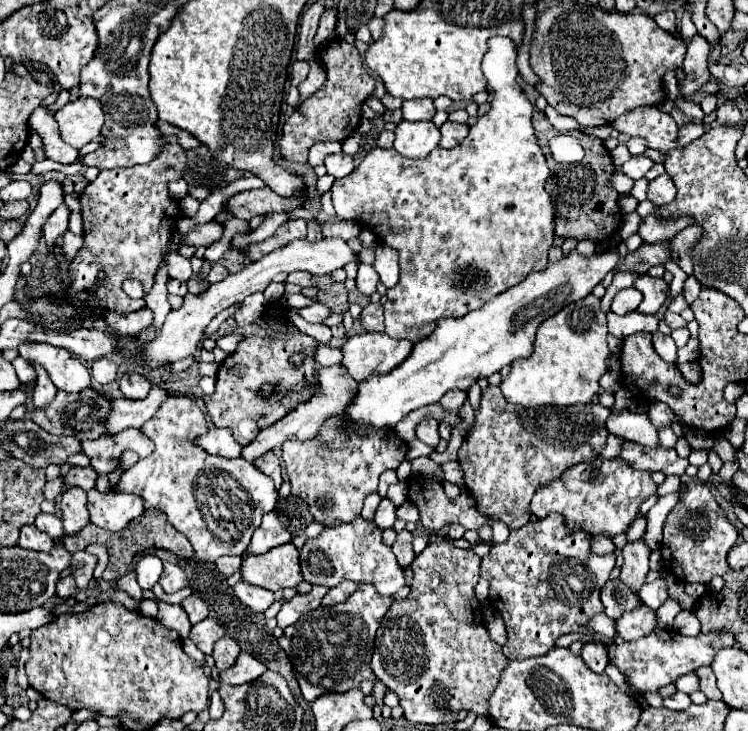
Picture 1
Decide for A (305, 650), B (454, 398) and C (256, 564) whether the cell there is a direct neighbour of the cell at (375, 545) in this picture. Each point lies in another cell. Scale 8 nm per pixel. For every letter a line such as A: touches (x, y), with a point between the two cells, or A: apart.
A: touches (376, 588)
B: apart
C: touches (300, 564)

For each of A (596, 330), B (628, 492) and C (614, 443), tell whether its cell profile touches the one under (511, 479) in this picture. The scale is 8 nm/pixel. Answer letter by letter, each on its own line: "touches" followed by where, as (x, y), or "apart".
A: touches (512, 402)
B: touches (555, 480)
C: touches (603, 445)

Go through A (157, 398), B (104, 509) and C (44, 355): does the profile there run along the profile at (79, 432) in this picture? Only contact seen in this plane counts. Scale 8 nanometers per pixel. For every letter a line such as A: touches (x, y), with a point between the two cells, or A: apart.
A: touches (106, 417)
B: apart
C: touches (73, 391)

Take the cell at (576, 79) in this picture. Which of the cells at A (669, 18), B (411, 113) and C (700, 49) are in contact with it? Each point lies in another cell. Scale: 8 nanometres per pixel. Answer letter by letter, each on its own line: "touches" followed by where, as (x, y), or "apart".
A: touches (661, 27)
B: apart
C: touches (685, 54)

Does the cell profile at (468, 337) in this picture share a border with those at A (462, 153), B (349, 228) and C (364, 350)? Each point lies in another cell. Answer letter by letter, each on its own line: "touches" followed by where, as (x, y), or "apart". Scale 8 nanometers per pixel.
A: touches (482, 306)
B: apart
C: touches (391, 369)

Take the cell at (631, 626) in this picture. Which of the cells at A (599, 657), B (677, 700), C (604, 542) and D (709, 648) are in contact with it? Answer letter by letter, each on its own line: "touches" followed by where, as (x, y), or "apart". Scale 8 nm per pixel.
A: apart
B: apart
C: apart
D: touches (642, 636)

